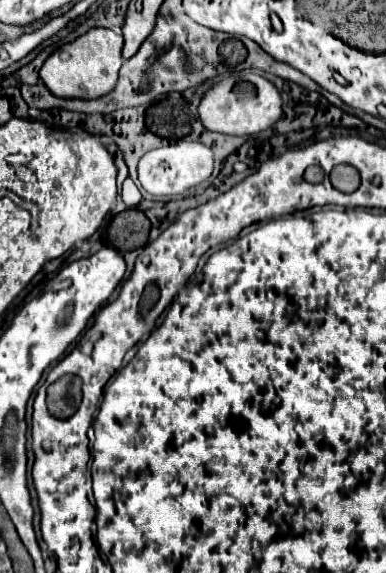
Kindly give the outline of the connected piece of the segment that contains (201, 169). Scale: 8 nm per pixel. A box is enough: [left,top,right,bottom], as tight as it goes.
[139,141,213,195]

